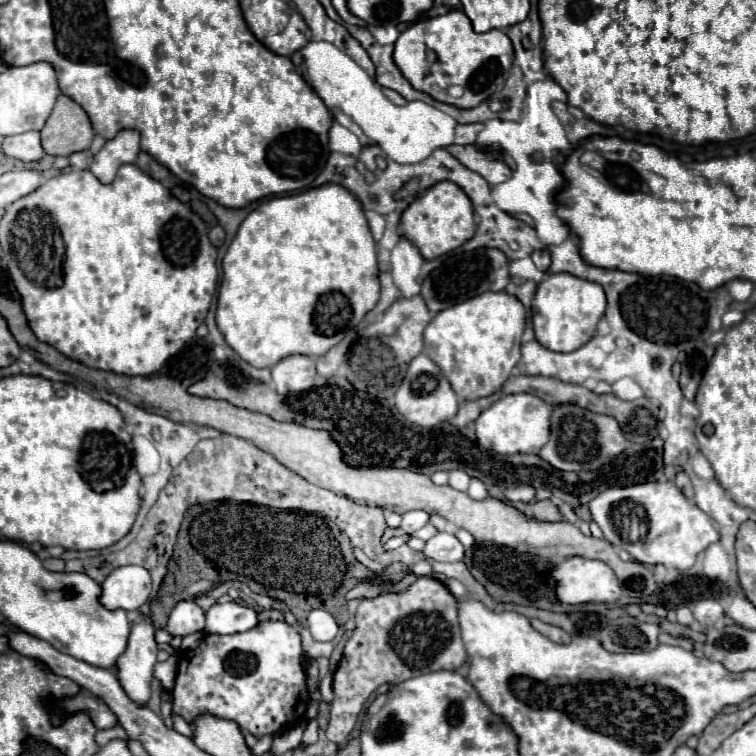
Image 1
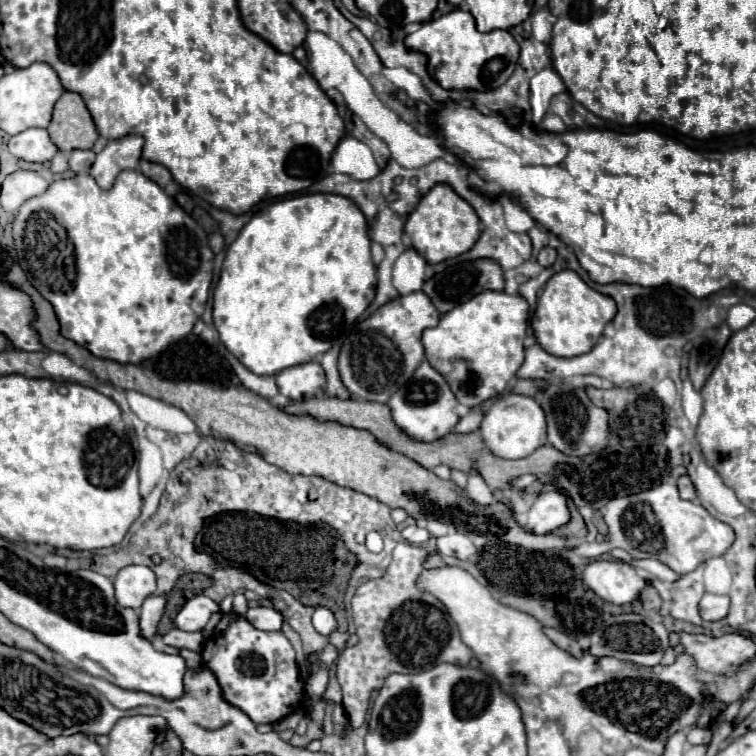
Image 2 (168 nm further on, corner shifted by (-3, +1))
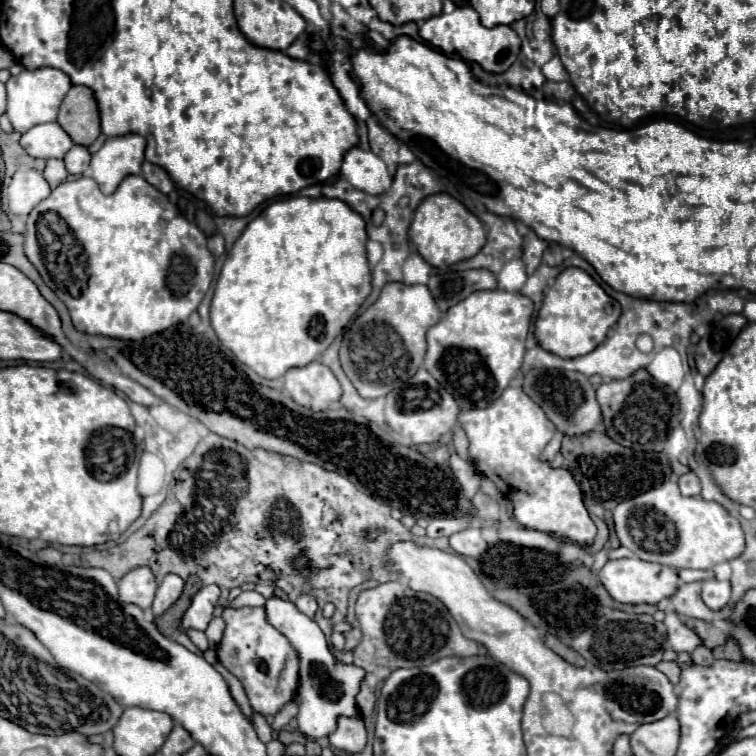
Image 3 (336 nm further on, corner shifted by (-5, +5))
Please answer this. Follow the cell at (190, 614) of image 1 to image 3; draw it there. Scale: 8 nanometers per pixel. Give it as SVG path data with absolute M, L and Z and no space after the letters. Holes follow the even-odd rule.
M212 584L212 586L202 586L198 590L198 594L192 598L190 608L184 612L182 616L182 628L194 628L194 630L206 630L216 602L218 602L220 590Z

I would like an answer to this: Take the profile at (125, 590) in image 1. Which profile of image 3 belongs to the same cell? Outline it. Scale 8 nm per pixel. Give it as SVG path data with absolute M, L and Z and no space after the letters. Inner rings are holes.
M140 566L130 570L118 582L120 600L126 604L136 604L140 608L150 608L154 592L156 592L156 578L150 568Z

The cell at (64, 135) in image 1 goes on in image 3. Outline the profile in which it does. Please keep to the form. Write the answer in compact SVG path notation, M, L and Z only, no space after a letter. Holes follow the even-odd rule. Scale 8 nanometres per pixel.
M72 86L62 100L58 124L74 144L90 146L100 134L100 116L94 94L86 86Z

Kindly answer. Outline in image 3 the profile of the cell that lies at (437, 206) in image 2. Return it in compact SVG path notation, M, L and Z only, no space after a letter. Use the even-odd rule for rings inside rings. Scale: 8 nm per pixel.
M440 192L424 198L424 202L416 208L414 220L410 224L410 240L430 266L446 268L458 260L478 254L486 242L486 234L482 222L462 202Z

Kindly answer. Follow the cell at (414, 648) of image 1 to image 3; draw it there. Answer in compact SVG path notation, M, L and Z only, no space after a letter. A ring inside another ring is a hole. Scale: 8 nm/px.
M392 580L370 590L362 590L354 608L362 630L362 642L354 648L352 664L366 672L356 696L362 718L372 714L376 684L384 682L392 670L426 666L444 656L476 656L480 652L476 642L462 636L456 620L438 598L410 590L402 580Z

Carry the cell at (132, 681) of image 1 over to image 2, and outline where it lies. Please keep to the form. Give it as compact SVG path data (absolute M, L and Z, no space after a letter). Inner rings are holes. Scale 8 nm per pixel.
M152 594L150 598L146 598L146 602L140 608L140 628L148 640L154 640L156 636L156 626L162 618L164 606L166 606L166 596Z

